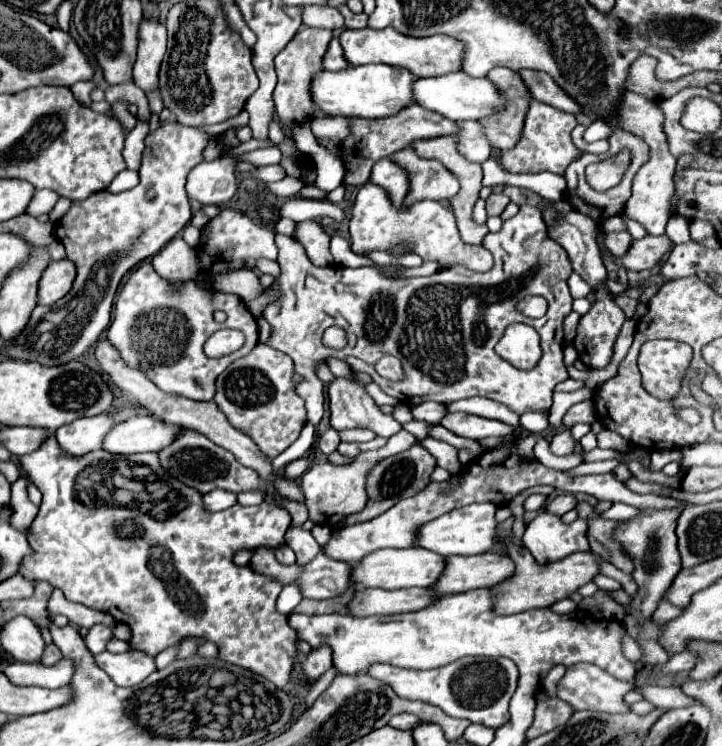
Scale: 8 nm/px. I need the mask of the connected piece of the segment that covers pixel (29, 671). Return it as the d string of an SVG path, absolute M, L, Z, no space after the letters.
M60 660L54 666L42 666L38 662L26 664L26 662L12 662L6 666L6 676L12 684L34 684L40 688L60 688L68 684L74 668L70 660Z

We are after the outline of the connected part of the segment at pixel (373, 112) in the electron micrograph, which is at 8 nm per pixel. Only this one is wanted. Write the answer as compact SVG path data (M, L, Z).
M366 64L356 68L344 68L338 72L318 72L312 76L310 94L314 106L328 116L360 116L360 118L382 118L392 116L400 108L412 102L412 82L416 78L404 70L388 64Z

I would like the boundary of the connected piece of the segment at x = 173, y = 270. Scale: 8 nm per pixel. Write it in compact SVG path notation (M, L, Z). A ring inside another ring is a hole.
M176 236L152 258L154 270L166 280L190 280L200 274L196 248L186 244L182 236Z

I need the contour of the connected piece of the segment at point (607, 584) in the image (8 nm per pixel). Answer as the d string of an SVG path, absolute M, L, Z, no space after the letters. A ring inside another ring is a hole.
M604 574L594 576L594 584L596 584L600 590L620 590L620 588L622 588L620 582L616 582L614 578L608 578L608 576L604 576Z

